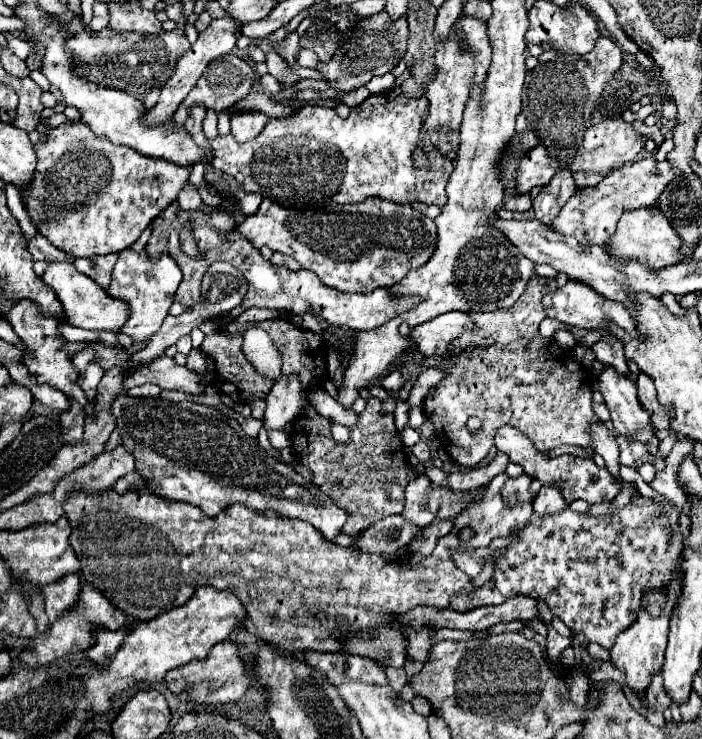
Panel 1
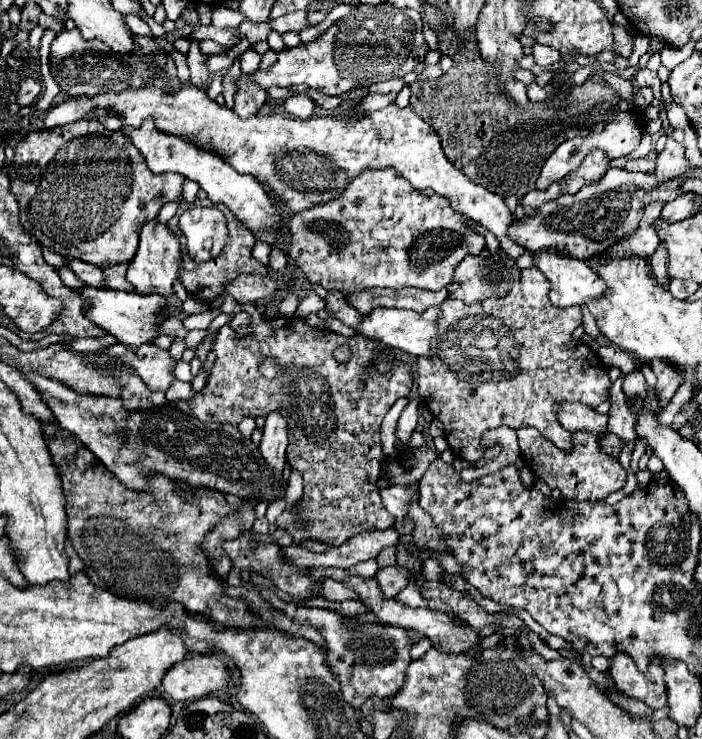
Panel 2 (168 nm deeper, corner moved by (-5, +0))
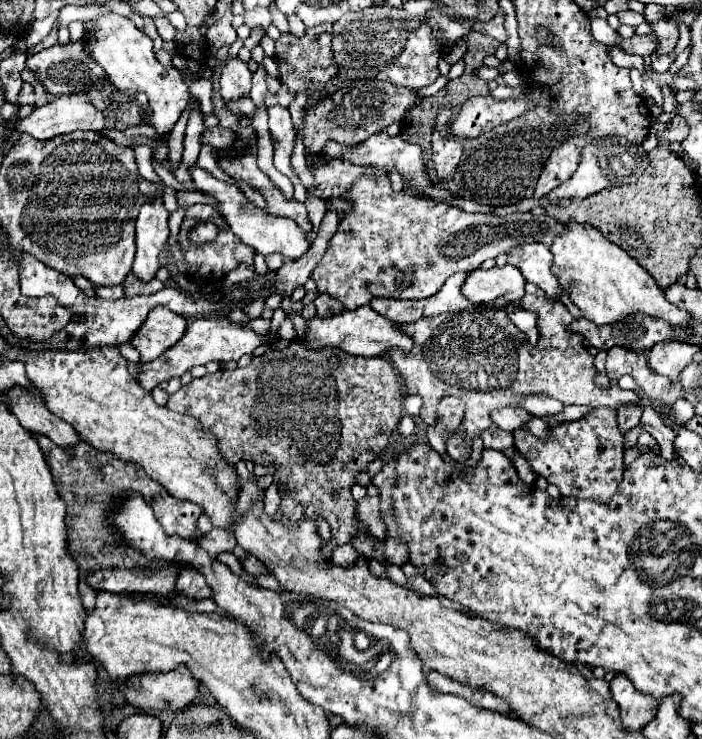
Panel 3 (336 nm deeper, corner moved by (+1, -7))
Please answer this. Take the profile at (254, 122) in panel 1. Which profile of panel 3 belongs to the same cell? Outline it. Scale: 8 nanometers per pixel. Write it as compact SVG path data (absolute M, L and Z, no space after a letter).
M237 57L227 61L221 71L221 97L225 103L239 101L249 97L251 91L251 71L247 63L241 63Z

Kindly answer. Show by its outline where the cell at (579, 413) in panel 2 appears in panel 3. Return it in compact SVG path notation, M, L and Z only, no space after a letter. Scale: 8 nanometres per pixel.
M525 397L519 401L519 405L537 417L549 417L563 411L563 403L549 397Z

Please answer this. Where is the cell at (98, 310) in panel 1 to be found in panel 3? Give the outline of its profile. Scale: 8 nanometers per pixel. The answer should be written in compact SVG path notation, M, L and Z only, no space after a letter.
M157 305L145 319L145 323L135 331L129 341L141 355L141 363L157 359L165 349L177 343L187 329L185 317L169 311L167 307Z

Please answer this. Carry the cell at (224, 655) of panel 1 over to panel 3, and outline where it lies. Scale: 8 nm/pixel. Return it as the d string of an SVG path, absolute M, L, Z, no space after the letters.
M187 667L169 673L141 673L129 679L127 701L141 709L185 711L199 695L199 681Z

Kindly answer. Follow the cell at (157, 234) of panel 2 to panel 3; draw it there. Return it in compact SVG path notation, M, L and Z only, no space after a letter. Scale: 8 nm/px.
M161 199L147 201L137 217L137 253L133 263L133 275L141 283L149 283L155 279L157 271L161 269L159 253L165 249L169 239L167 227L169 211L163 207Z

